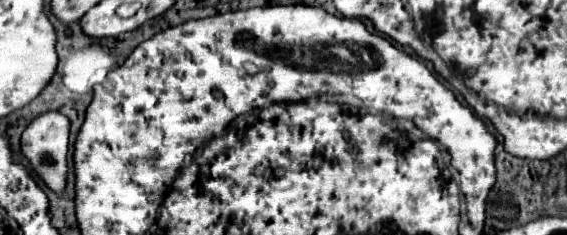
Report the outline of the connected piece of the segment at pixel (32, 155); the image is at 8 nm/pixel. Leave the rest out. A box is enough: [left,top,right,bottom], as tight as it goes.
[21,112,69,192]

